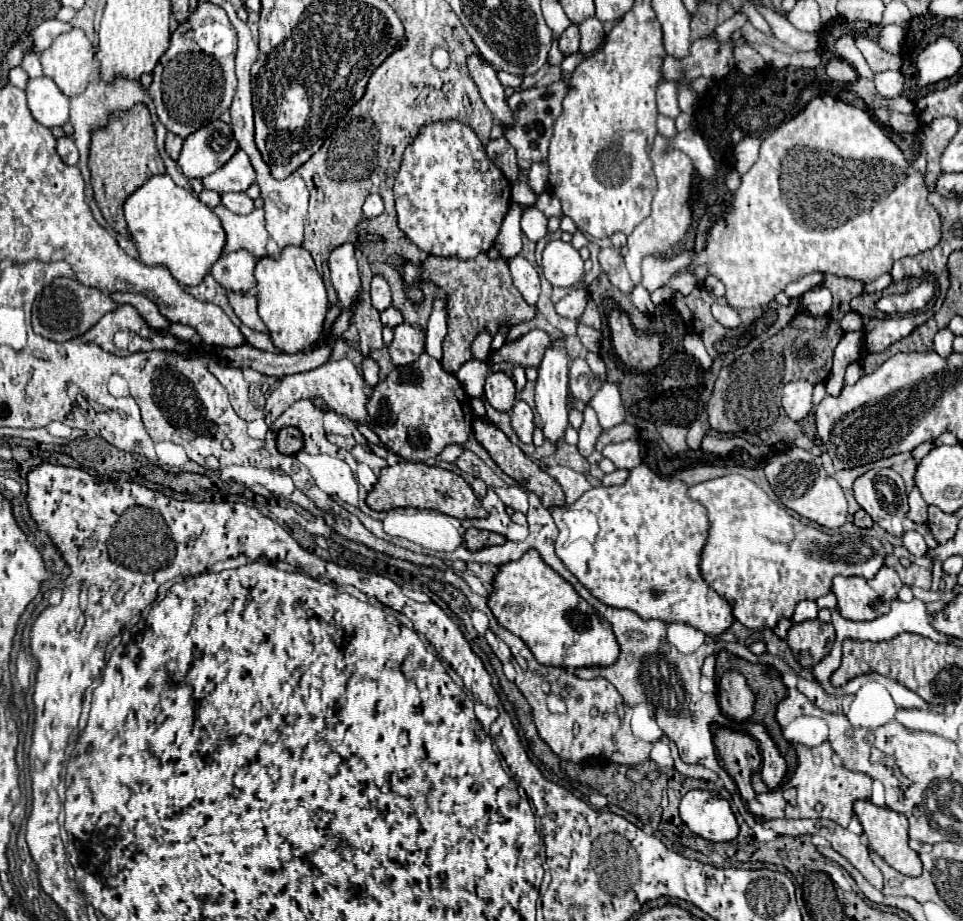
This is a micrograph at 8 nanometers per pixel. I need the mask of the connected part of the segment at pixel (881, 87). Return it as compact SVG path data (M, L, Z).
M884 71L884 73L874 75L874 83L876 83L876 89L882 97L896 99L896 97L902 95L904 77L902 77L900 71Z

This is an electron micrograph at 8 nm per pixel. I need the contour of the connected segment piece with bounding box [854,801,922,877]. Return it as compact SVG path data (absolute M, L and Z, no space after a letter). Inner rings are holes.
M856 801L854 815L858 817L858 821L864 827L864 835L868 837L870 849L876 851L892 869L896 869L908 877L918 877L922 873L922 863L918 859L918 853L908 847L908 821L904 815L900 815L888 807L876 807L870 801Z

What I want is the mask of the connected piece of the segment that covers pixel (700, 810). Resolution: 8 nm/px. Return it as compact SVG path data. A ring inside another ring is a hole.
M698 789L688 791L680 801L680 817L692 833L704 837L706 841L724 843L724 841L732 841L738 837L738 823L736 823L732 809L730 809L730 803L726 799L712 797L710 791L698 791Z

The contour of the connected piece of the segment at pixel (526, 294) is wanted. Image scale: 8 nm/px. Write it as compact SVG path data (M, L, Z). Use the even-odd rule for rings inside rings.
M514 257L508 261L512 279L514 279L514 287L520 291L522 299L528 305L536 305L538 295L540 295L540 277L536 273L536 269L524 259L524 257Z

